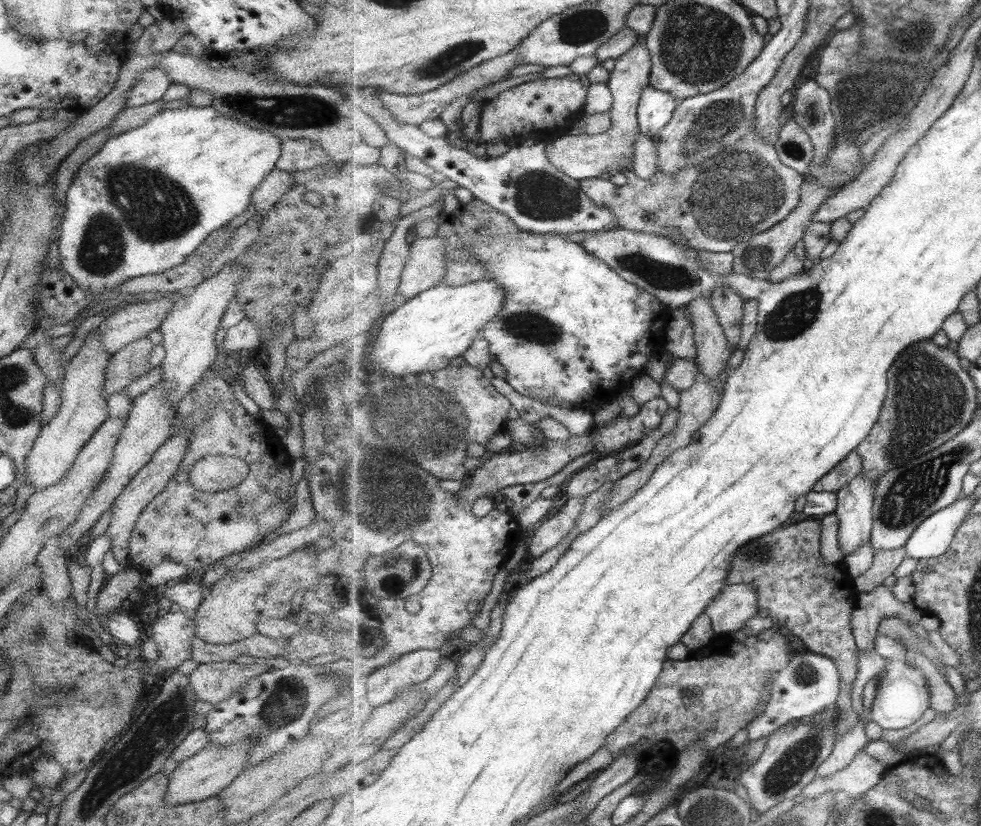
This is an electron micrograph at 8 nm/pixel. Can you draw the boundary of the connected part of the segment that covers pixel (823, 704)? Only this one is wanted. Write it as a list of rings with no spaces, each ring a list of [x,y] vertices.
[[[812,652],[795,654],[790,665],[778,673],[778,678],[774,681],[774,692],[771,692],[772,697],[763,713],[747,726],[748,743],[770,737],[791,721],[816,716],[837,705],[842,696],[842,681],[841,667],[833,658]]]

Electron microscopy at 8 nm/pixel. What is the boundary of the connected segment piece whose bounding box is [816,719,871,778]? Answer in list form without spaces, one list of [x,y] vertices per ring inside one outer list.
[[[864,720],[858,721],[858,725],[846,733],[842,739],[840,739],[835,746],[835,750],[832,756],[820,766],[818,770],[818,777],[828,777],[836,774],[836,771],[840,769],[844,770],[848,768],[854,762],[856,755],[864,749],[864,746],[868,744],[871,739],[866,732],[866,724]]]

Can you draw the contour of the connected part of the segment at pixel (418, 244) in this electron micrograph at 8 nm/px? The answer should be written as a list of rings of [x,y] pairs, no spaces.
[[[447,236],[417,239],[410,248],[410,257],[402,274],[401,294],[408,300],[442,284],[450,265]]]

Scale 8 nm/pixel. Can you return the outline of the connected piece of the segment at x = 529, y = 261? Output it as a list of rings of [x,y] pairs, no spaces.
[[[498,235],[476,239],[472,254],[486,262],[490,279],[510,294],[502,313],[486,325],[482,335],[490,342],[493,363],[501,363],[507,369],[507,382],[522,395],[545,405],[572,404],[596,413],[604,404],[614,402],[623,385],[638,373],[645,373],[649,362],[666,349],[673,310],[657,295],[622,278],[583,244],[563,235],[530,235],[522,239]]]

